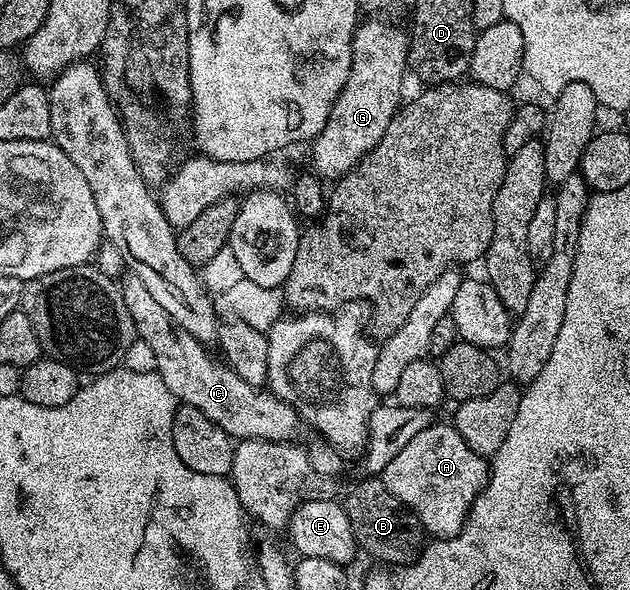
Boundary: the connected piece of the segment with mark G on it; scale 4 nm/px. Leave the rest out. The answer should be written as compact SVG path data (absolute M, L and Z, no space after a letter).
M367 18L355 29L351 43L351 73L335 99L321 134L311 144L312 169L320 179L331 182L355 168L381 140L401 107L403 75L409 72L409 36L395 24L398 23L383 18Z

